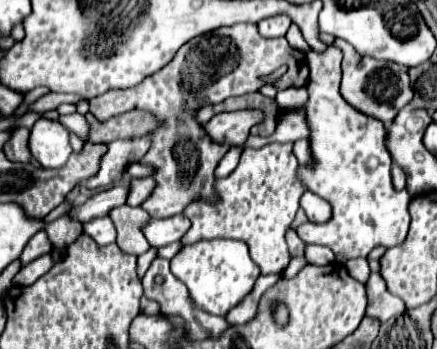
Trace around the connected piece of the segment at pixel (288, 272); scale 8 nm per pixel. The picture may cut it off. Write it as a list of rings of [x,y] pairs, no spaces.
[[[300,256],[300,258],[292,258],[292,262],[290,262],[290,266],[282,272],[282,276],[286,278],[286,280],[290,280],[290,278],[294,278],[304,266],[308,264],[308,260],[304,258],[304,256]]]

